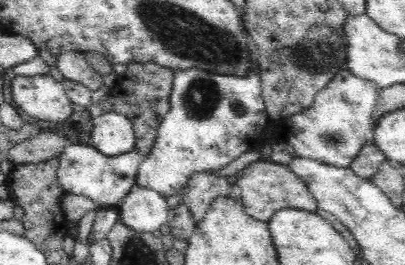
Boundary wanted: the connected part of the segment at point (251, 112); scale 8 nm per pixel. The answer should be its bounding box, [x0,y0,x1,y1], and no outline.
[135,64,269,196]

